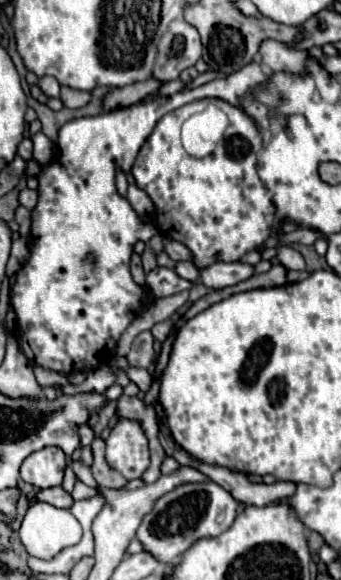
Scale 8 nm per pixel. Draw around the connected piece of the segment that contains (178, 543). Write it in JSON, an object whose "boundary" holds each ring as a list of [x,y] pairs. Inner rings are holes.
{"boundary":[[[212,481],[178,485],[178,489],[172,489],[154,503],[154,509],[144,517],[138,529],[138,539],[142,541],[144,549],[150,551],[160,563],[172,563],[178,561],[178,557],[182,557],[182,553],[186,553],[194,541],[224,533],[234,523],[236,513],[238,501]]]}

